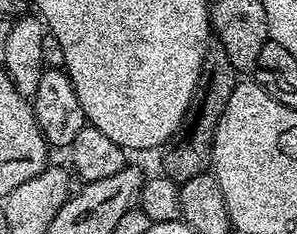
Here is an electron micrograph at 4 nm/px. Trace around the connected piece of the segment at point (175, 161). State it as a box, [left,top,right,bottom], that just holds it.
[161,47,239,185]

